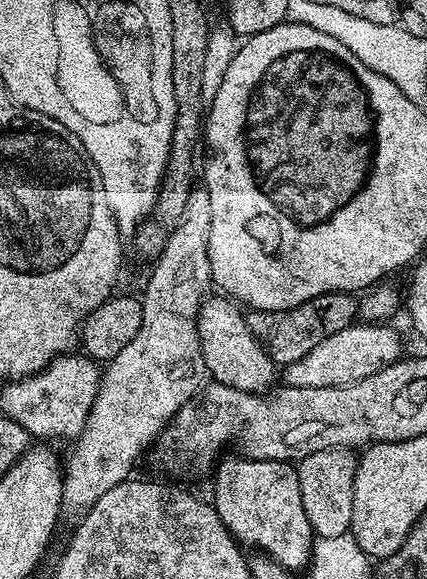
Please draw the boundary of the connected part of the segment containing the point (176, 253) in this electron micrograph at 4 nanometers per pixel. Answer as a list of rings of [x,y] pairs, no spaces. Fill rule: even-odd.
[[[192,187],[185,210],[174,221],[175,229],[166,233],[166,244],[154,257],[151,277],[147,289],[141,292],[143,317],[137,338],[117,354],[102,369],[99,393],[93,402],[93,410],[83,427],[82,434],[74,441],[71,457],[66,457],[63,468],[63,489],[61,490],[61,516],[64,521],[78,522],[93,510],[97,498],[113,490],[122,480],[132,475],[131,467],[139,455],[150,444],[158,441],[162,431],[172,418],[185,406],[185,402],[196,399],[209,373],[203,357],[203,340],[199,336],[199,307],[203,305],[213,288],[209,266],[209,226],[213,222],[213,210],[209,207],[206,187]]]

